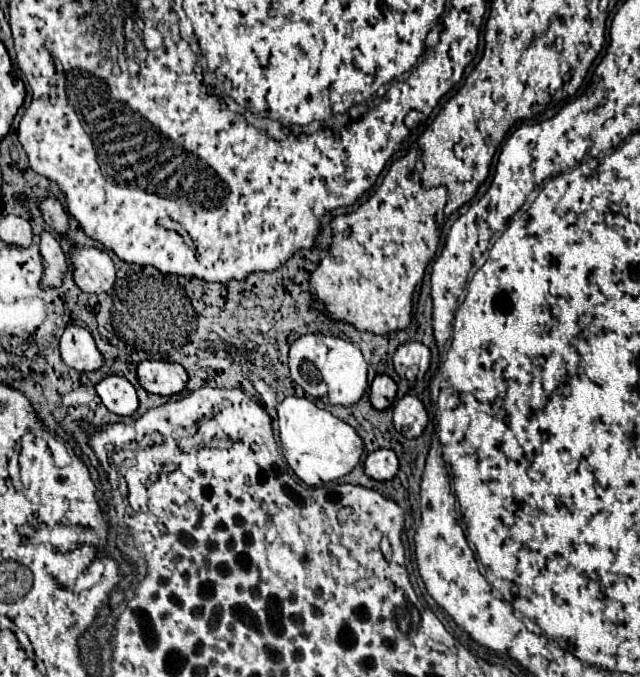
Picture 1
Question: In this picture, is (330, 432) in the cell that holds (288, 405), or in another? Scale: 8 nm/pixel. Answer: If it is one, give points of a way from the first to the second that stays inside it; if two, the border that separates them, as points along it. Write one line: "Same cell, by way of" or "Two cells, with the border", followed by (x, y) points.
Same cell, by way of (310, 422)

